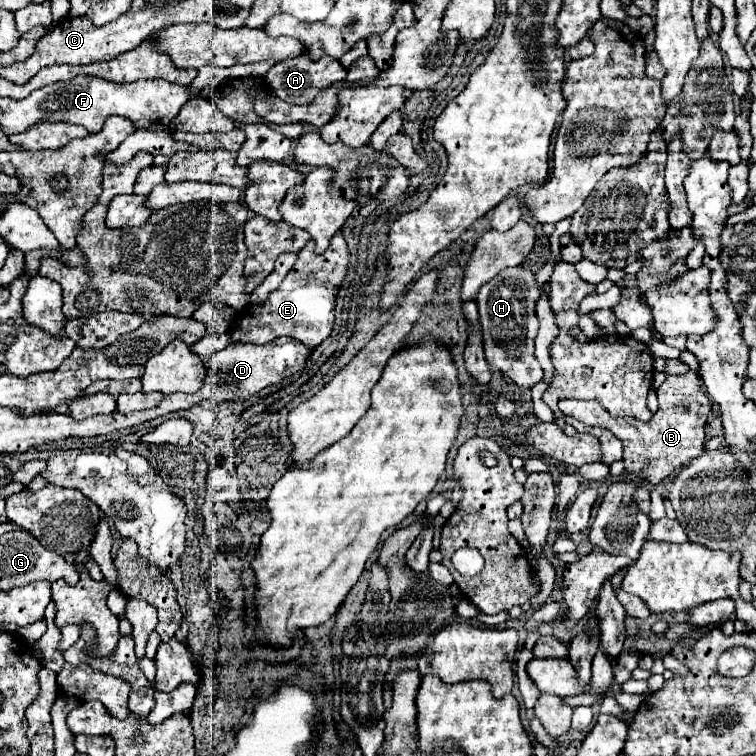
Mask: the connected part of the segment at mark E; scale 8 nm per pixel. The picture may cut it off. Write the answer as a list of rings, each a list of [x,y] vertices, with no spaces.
[[[339,231],[337,237],[331,239],[331,245],[323,255],[315,253],[313,239],[297,253],[297,263],[285,275],[283,283],[267,297],[267,301],[259,307],[245,307],[235,315],[231,325],[231,341],[243,343],[269,343],[281,335],[293,337],[305,343],[309,349],[315,349],[335,325],[335,301],[341,289],[341,283],[349,269],[349,249]]]

